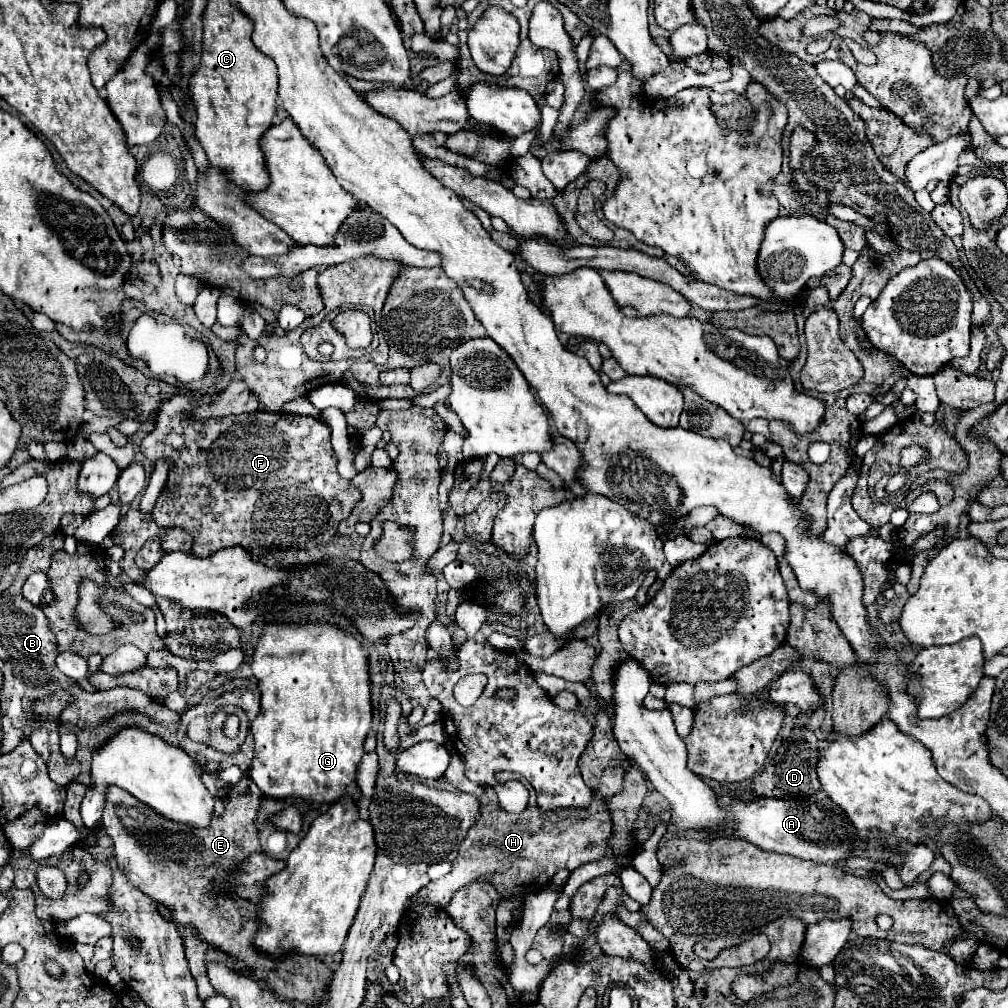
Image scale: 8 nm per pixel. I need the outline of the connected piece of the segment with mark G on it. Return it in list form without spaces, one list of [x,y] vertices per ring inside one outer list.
[[[290,624],[264,626],[264,636],[258,640],[252,672],[258,680],[262,704],[260,714],[250,724],[254,736],[254,760],[250,778],[264,796],[274,800],[302,798],[312,808],[332,804],[342,796],[360,802],[360,788],[356,784],[358,764],[364,756],[364,740],[372,726],[370,680],[368,680],[368,652],[360,642],[328,624]]]

